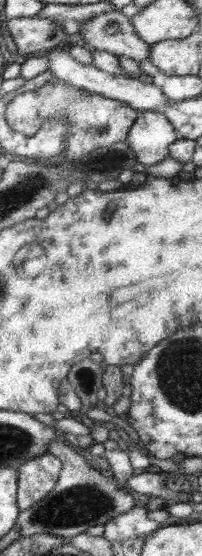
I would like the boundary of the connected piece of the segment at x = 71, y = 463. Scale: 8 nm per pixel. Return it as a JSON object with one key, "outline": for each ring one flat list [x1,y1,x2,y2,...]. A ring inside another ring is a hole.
{"outline":[[60,439,51,443,49,452,62,460,58,484,38,504,21,511,16,525,20,537,49,533,70,540,74,535,87,532,90,527,105,524,117,515,137,507,137,495,133,496,119,489,119,482,110,474,92,468,85,457,77,453,65,440]]}

